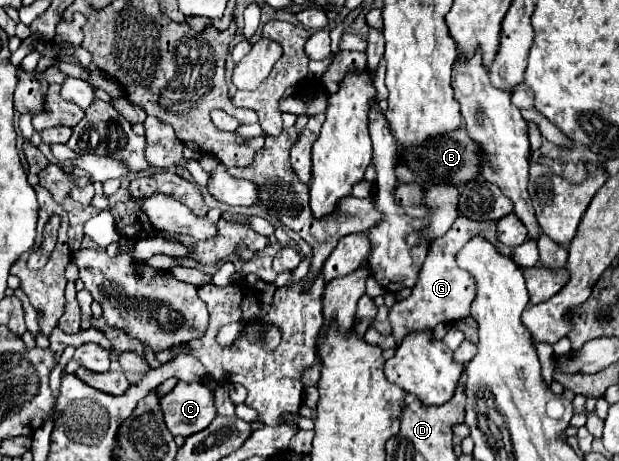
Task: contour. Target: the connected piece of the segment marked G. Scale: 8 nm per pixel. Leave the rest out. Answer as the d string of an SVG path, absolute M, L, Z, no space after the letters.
M459 216L457 222L451 226L451 230L445 236L431 242L427 258L425 258L425 262L421 266L421 272L419 272L419 280L413 286L411 296L407 300L395 302L389 308L389 324L393 328L395 342L401 342L401 338L409 332L435 328L441 322L455 322L455 320L461 320L461 318L469 316L469 306L475 298L475 286L473 286L473 278L469 278L469 274L465 270L459 270L459 266L455 262L455 256L473 234L485 234L505 256L511 256L511 248L501 246L497 242L493 220L477 222L477 220Z

